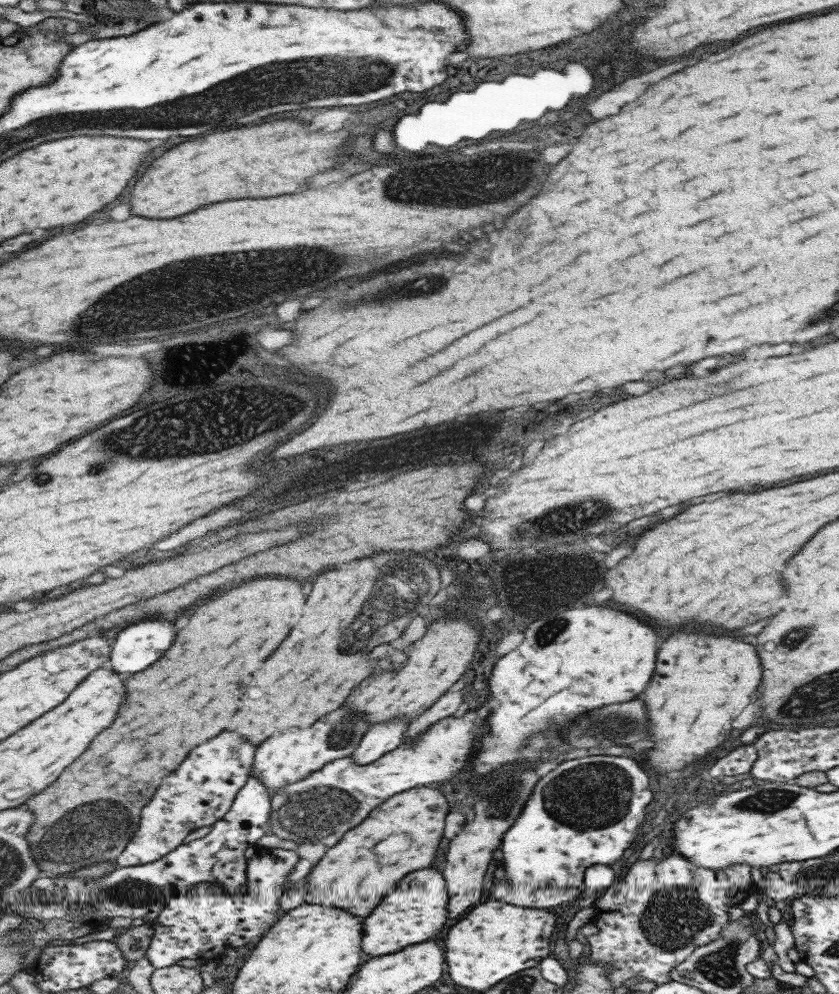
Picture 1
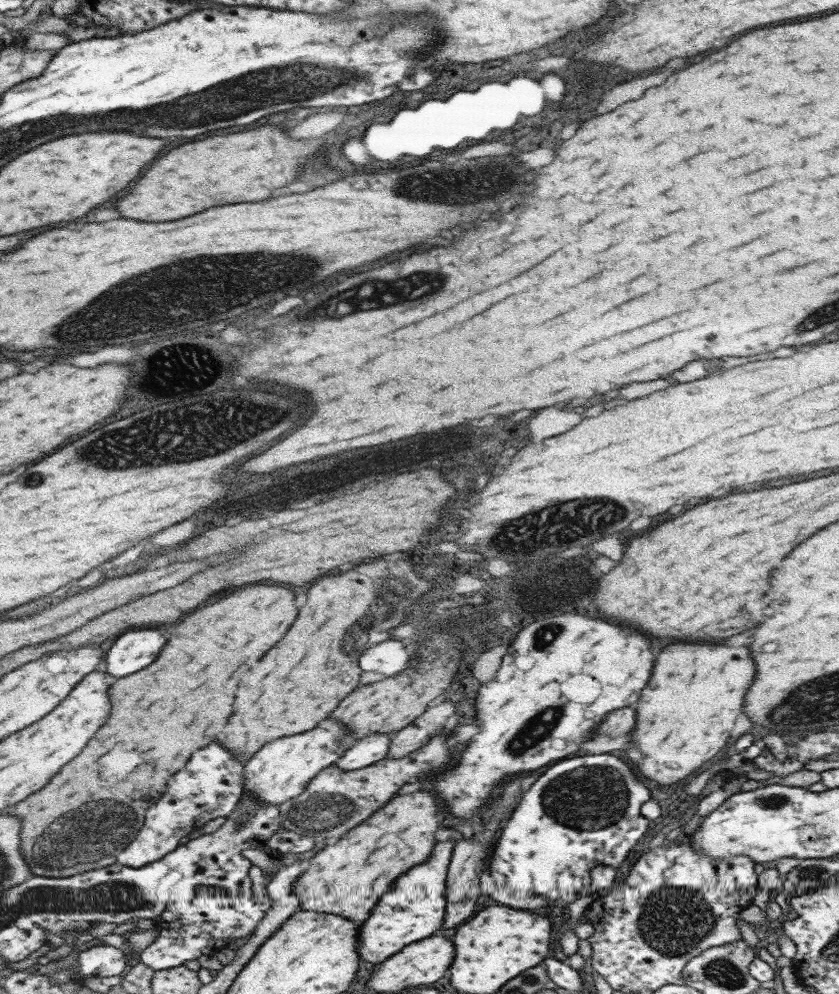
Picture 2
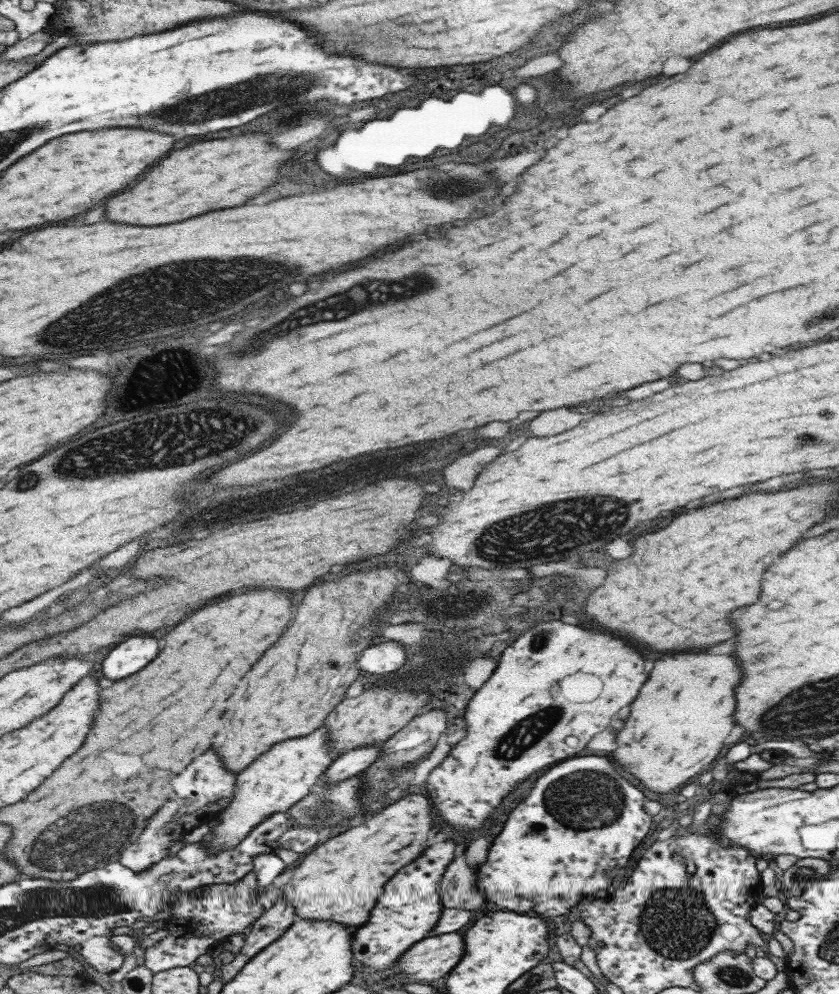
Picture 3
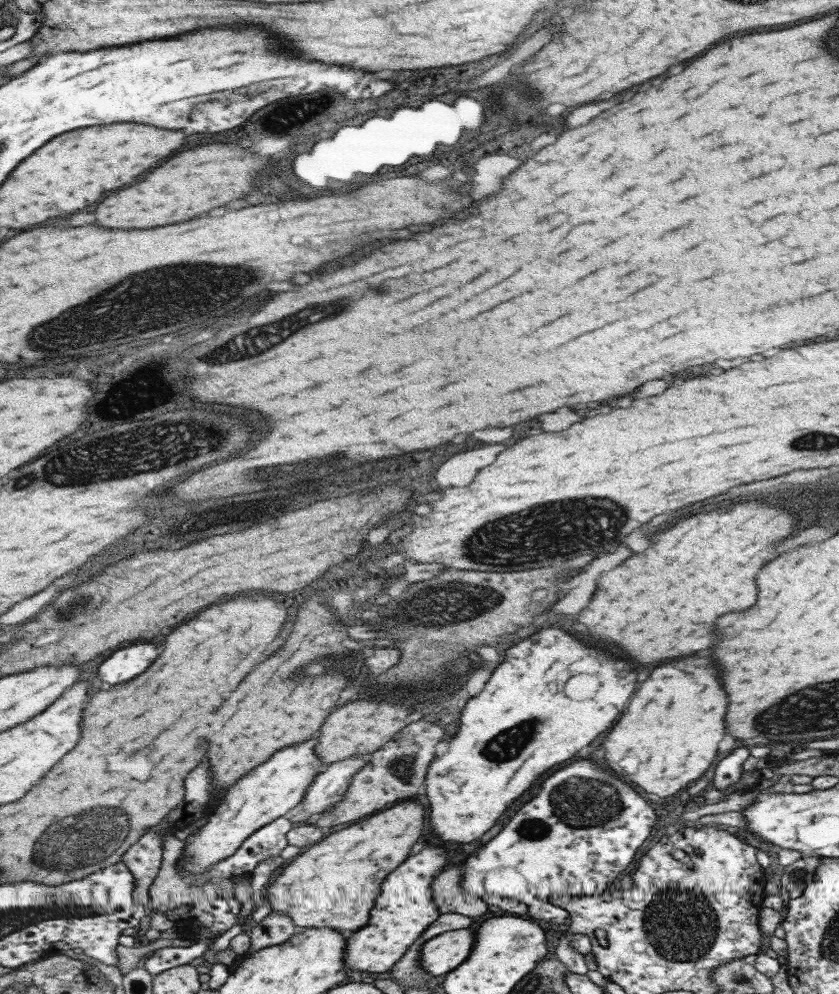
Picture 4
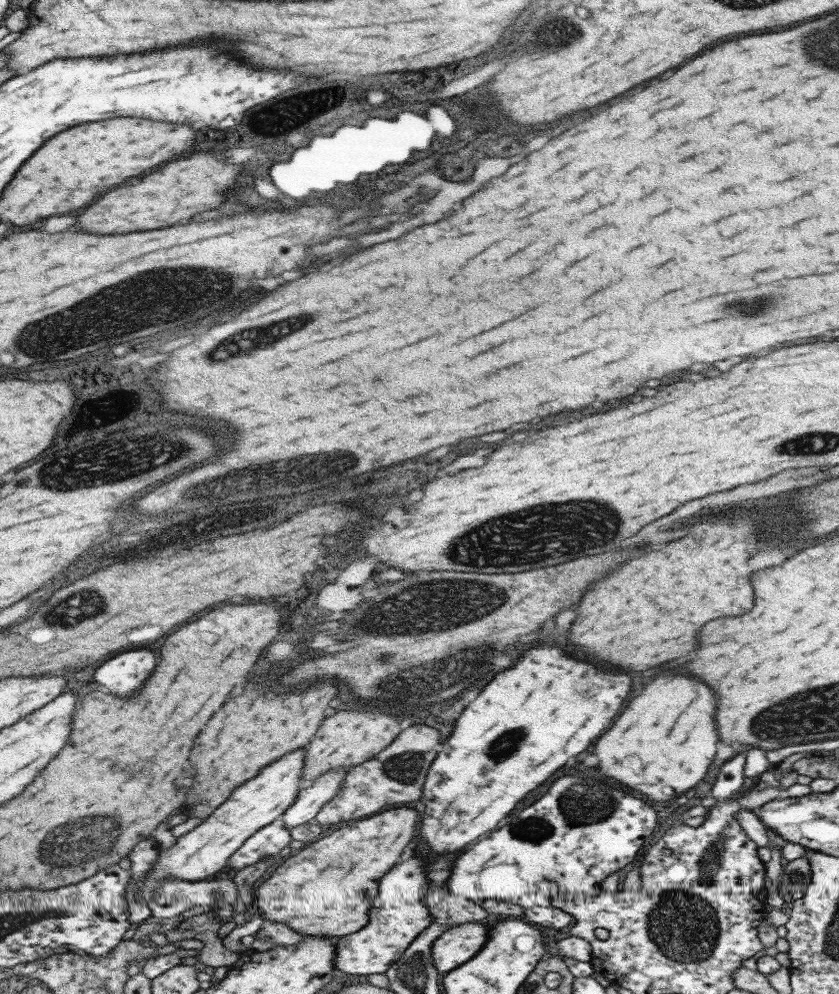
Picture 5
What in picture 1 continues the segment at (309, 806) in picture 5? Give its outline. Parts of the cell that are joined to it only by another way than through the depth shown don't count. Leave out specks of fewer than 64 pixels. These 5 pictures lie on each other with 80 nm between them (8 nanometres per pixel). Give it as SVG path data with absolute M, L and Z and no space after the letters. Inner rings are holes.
M395 717L389 722L372 724L363 733L357 748L347 757L351 757L354 763L358 765L373 762L376 758L383 756L400 744L410 721L407 722L401 717Z

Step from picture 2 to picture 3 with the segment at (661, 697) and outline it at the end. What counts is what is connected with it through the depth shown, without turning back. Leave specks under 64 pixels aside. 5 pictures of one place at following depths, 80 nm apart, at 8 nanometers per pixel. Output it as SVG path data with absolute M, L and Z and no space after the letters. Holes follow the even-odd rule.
M683 652L659 656L653 662L647 682L641 686L637 698L631 704L631 712L625 718L625 726L617 732L617 748L611 758L627 772L633 772L631 776L635 776L643 786L647 786L653 792L665 794L675 786L685 784L719 754L725 736L731 732L735 710L735 686L739 684L739 680L741 668L731 654Z

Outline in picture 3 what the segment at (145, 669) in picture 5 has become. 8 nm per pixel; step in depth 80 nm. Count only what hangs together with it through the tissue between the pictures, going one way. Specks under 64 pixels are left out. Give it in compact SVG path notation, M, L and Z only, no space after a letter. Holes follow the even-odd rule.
M131 636L118 642L102 662L102 675L109 680L119 680L139 672L157 656L157 642L149 636Z

